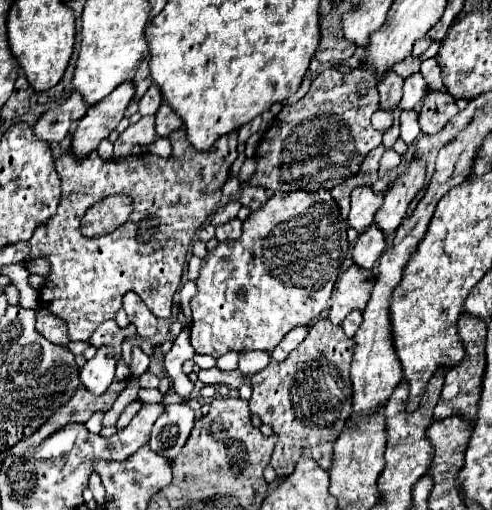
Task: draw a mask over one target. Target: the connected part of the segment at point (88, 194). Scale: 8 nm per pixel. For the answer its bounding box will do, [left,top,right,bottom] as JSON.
[28,125,238,341]

